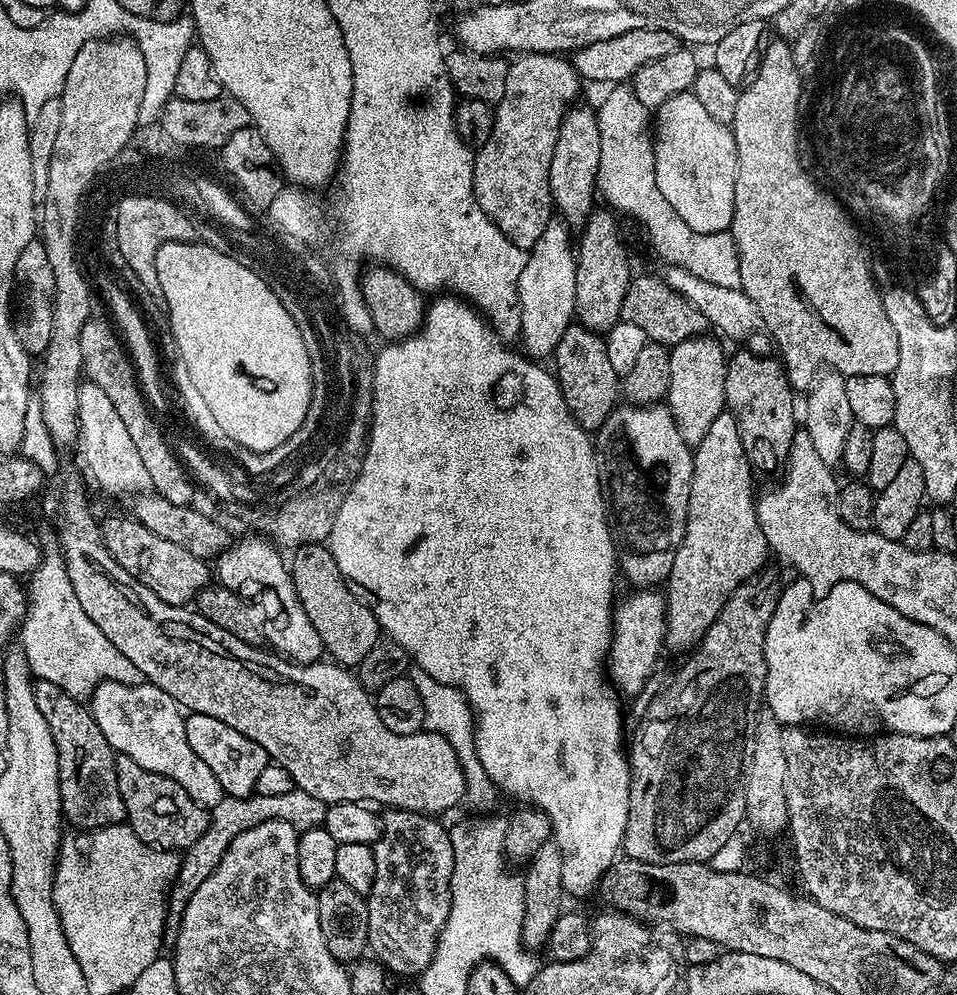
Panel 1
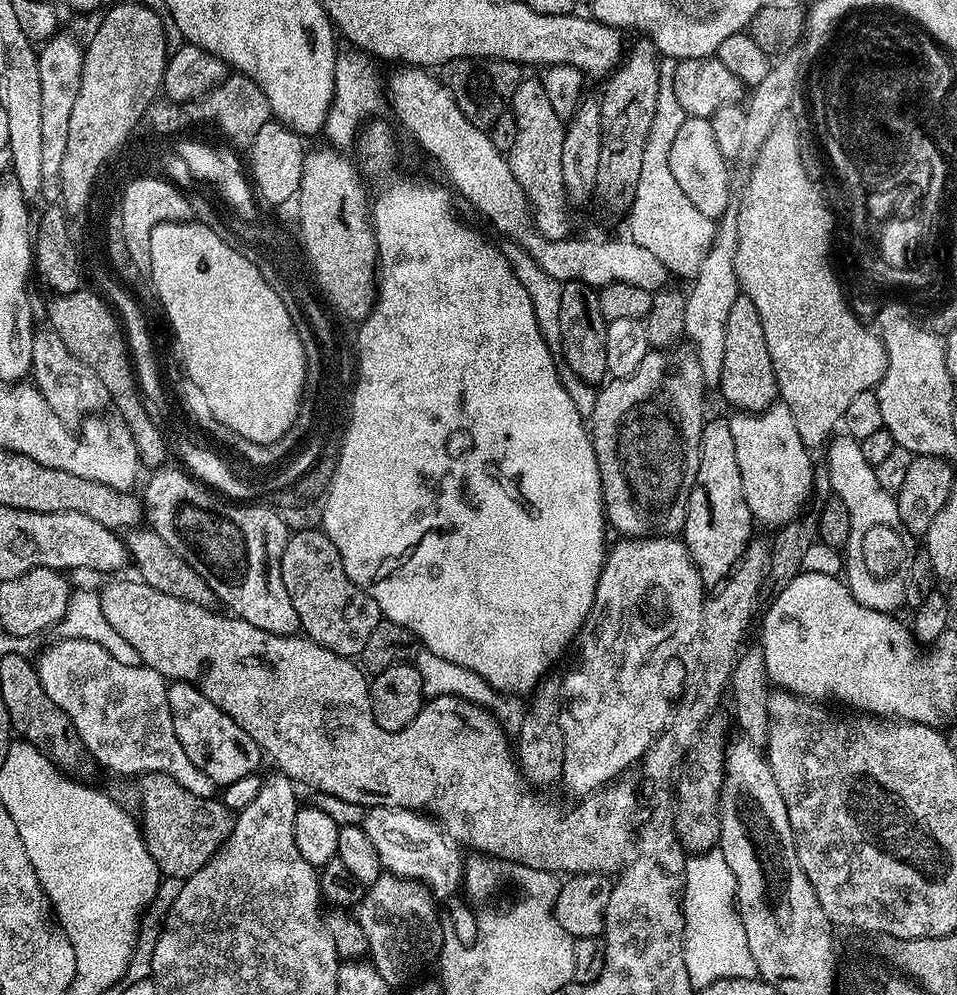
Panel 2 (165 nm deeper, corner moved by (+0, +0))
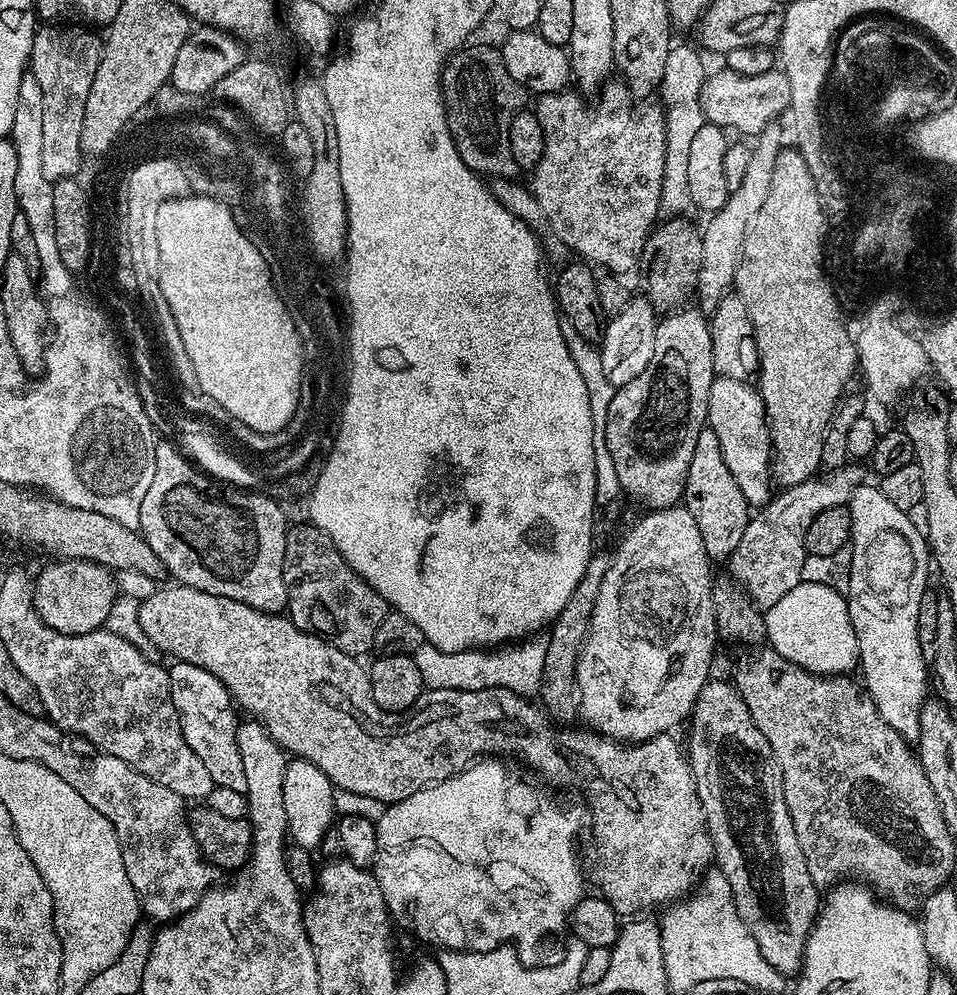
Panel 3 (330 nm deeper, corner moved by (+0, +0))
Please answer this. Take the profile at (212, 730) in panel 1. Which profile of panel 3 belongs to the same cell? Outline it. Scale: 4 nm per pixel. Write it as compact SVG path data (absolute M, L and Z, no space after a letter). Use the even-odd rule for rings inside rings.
M177 660L168 668L168 681L170 698L180 719L186 746L190 746L194 754L198 754L202 766L206 766L206 771L210 773L213 785L244 793L246 773L242 766L242 754L238 750L236 737L237 709L234 707L228 688L222 686L222 682L214 678L210 670L202 670L202 666L194 666L185 660Z

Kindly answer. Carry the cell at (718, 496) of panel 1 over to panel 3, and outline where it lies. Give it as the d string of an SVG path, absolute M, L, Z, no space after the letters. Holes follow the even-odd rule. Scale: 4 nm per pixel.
M709 426L701 430L698 442L694 442L694 458L690 458L682 504L694 518L698 534L702 534L702 546L706 546L709 561L724 562L731 558L734 550L738 550L738 542L742 542L742 534L746 534L750 505L746 502L742 490L738 490L738 482L734 482L734 474L730 474L726 458L722 458L718 437Z

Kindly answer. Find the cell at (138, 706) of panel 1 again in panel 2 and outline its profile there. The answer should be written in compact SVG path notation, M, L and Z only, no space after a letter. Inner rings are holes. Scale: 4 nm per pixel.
M63 638L57 641L57 644L50 645L41 654L40 660L35 661L36 672L54 706L62 709L70 718L74 730L78 730L89 757L95 763L97 760L102 767L117 772L120 778L136 778L145 772L161 772L174 778L178 786L186 786L190 794L209 798L217 795L218 786L206 778L206 774L202 774L202 770L198 770L190 758L186 758L186 750L182 750L182 742L178 742L178 734L174 734L174 718L168 701L169 681L141 663L118 662L118 658L114 658L110 650L98 646L98 642Z

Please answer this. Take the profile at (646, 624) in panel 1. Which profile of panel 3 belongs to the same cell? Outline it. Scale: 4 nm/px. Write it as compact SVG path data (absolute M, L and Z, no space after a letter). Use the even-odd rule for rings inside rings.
M683 506L670 508L657 508L649 511L628 533L624 541L617 546L616 552L611 553L612 561L606 570L606 576L602 578L602 584L598 586L598 596L594 602L592 617L588 620L588 636L580 647L578 662L576 663L576 694L578 697L578 709L585 725L591 731L607 736L609 740L621 742L639 742L649 740L655 736L671 733L680 723L687 721L692 715L692 708L696 705L698 694L703 690L710 679L708 671L712 668L712 651L718 645L716 635L716 611L714 610L714 598L712 597L712 582L714 573L713 565L706 554L706 546L702 546L702 534L698 534L698 526L694 518Z

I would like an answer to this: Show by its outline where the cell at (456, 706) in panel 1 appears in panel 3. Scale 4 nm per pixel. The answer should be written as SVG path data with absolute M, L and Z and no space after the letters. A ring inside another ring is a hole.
M544 634L527 637L511 646L497 646L491 650L471 648L447 652L438 650L438 646L425 642L418 646L411 658L422 673L422 682L428 690L510 690L525 698L539 693L542 670L546 664L546 646L548 637Z

